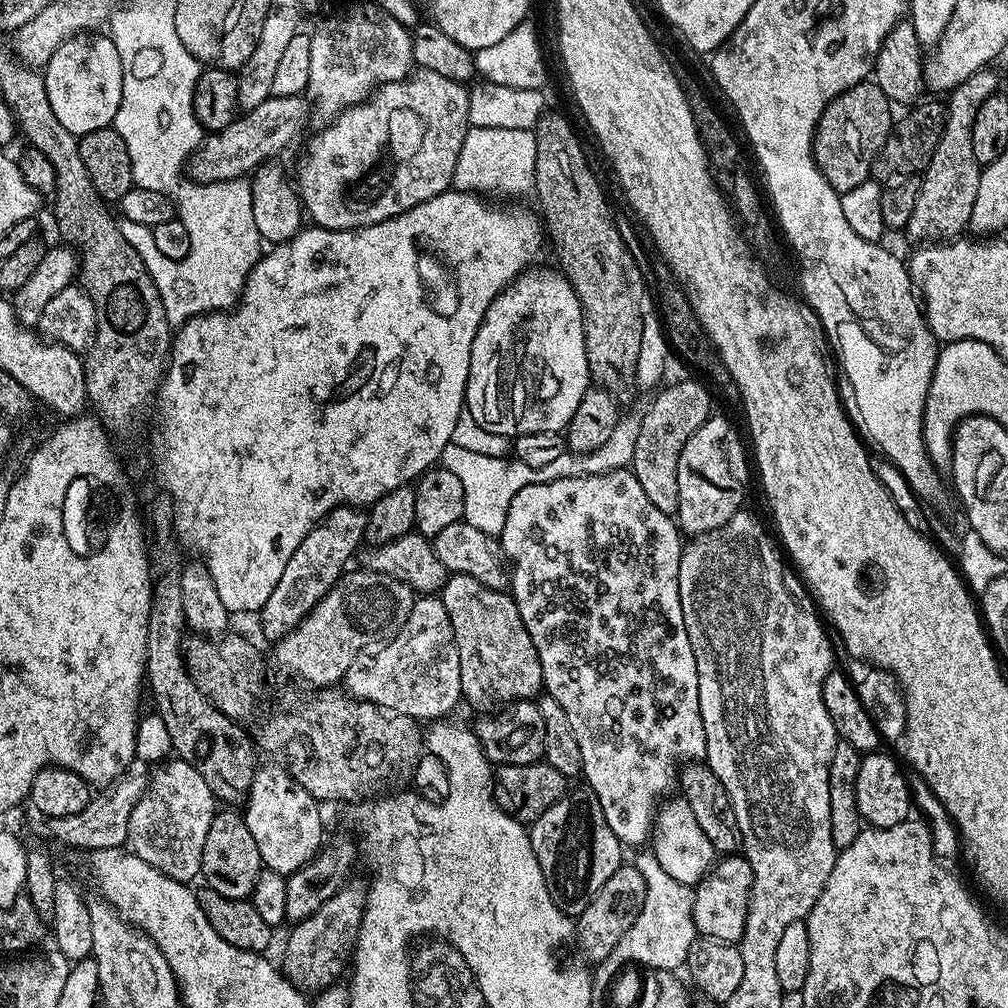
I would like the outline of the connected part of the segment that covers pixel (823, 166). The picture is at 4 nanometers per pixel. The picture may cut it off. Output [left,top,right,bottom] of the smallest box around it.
[812,82,894,193]

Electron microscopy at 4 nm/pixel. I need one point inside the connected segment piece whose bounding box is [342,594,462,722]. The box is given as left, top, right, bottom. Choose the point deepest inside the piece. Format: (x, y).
(417, 674)

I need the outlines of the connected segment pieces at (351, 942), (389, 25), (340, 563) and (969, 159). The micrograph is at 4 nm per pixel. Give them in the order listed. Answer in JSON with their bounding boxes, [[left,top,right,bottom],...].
[[282,883,368,994],[306,2,413,121],[258,506,368,642],[906,70,997,242]]

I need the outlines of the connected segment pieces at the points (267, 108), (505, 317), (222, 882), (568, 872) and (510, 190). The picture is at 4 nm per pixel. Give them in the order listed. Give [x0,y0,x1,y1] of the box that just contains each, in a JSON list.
[[186,96,310,185],[464,267,590,438],[200,810,261,900],[530,786,622,918],[451,127,536,196]]

